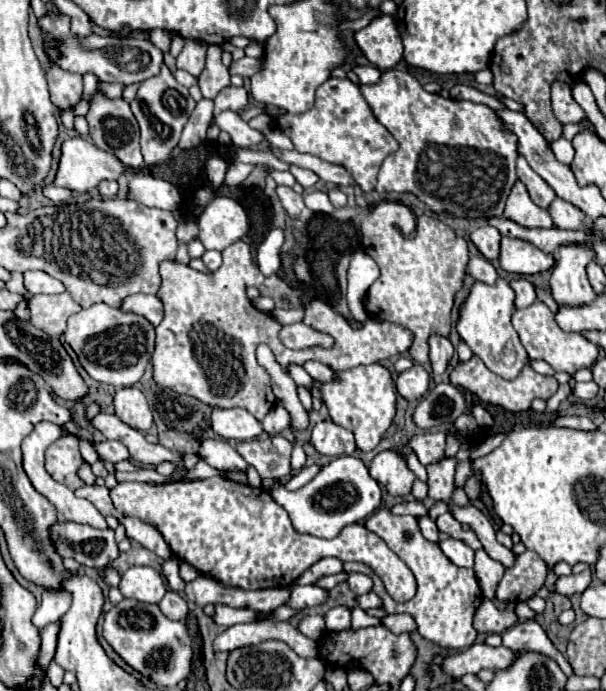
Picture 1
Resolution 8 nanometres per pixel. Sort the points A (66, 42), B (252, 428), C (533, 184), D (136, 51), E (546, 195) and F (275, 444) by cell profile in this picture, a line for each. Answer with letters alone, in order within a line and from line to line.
A D
B
C E
F

